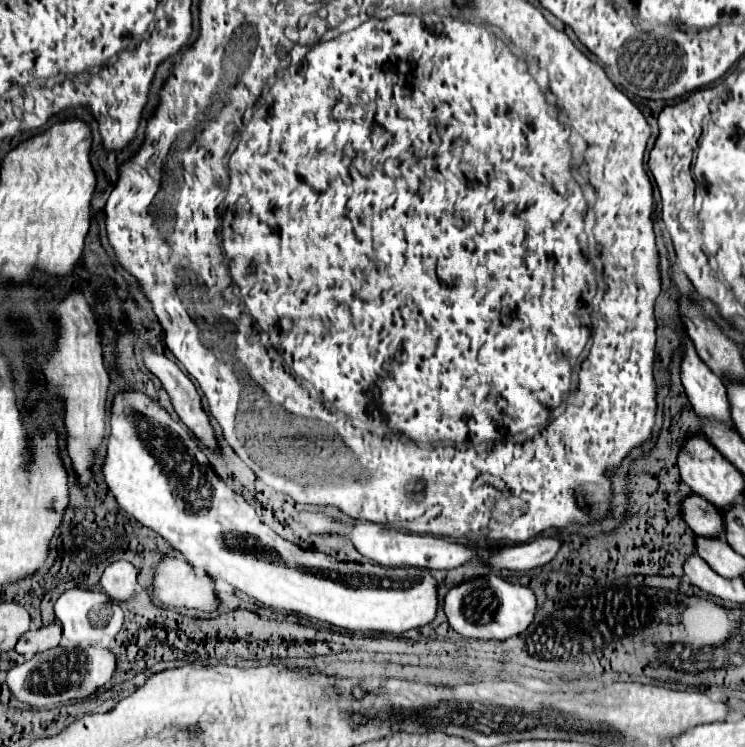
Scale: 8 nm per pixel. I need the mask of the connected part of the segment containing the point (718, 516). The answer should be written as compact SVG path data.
M690 496L682 504L684 520L696 536L704 538L722 538L724 534L724 516L720 508L710 504L702 496Z

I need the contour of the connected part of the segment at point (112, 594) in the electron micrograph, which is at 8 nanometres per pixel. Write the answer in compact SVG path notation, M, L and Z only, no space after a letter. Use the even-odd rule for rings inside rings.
M114 562L110 564L102 578L100 578L100 586L102 590L108 594L110 600L116 600L116 602L124 602L124 600L130 600L136 592L136 568L130 564L130 562Z

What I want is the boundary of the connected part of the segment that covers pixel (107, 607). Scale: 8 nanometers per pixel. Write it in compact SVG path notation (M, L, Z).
M66 590L54 604L56 618L64 630L64 636L72 644L92 644L92 646L106 646L114 640L114 636L120 632L124 624L124 614L116 602L110 602L104 594L92 592L92 590Z

